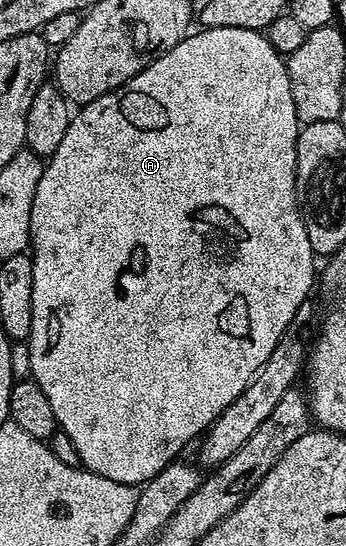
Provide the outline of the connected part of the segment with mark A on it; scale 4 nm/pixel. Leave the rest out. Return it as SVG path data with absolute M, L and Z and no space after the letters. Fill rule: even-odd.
M204 28L192 31L184 40L177 42L173 50L161 54L145 70L141 70L129 82L125 82L120 88L115 88L109 94L101 94L93 102L82 105L72 115L69 122L69 130L65 130L65 138L53 150L51 156L46 157L45 167L41 174L41 182L37 182L37 194L33 194L33 210L31 211L31 243L29 255L33 262L33 330L29 345L31 348L31 373L30 375L45 390L45 398L49 398L49 406L53 406L53 414L57 414L59 431L69 434L73 446L77 446L77 454L82 467L93 474L101 474L101 478L113 478L113 482L142 486L156 476L166 464L172 463L175 456L190 440L198 441L211 427L213 421L219 417L249 386L249 382L265 366L269 354L273 354L273 346L281 342L289 322L293 322L293 314L301 305L308 303L311 287L316 287L317 272L315 276L315 263L317 257L315 251L309 246L309 234L305 234L305 222L299 213L299 199L295 196L295 155L297 154L297 138L301 125L297 118L297 110L293 106L293 90L289 86L289 74L287 62L267 39L262 31L254 32L244 28Z

